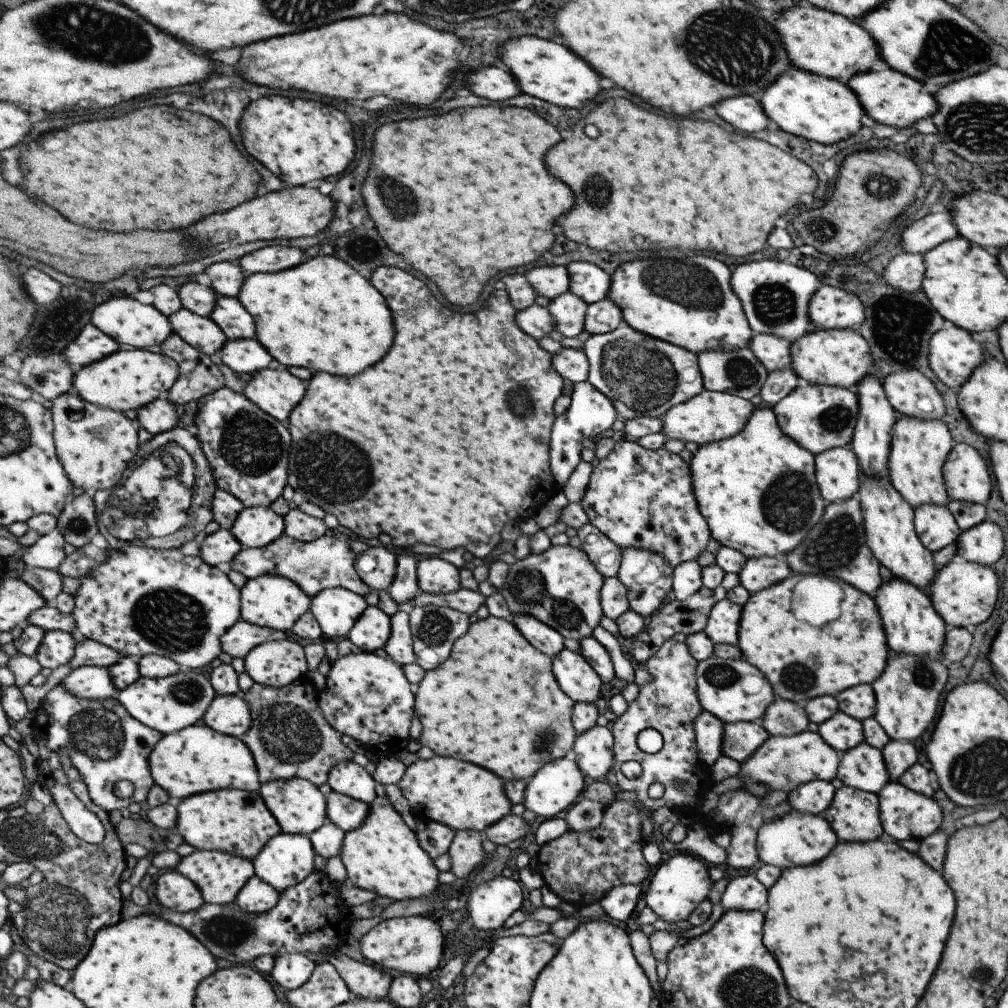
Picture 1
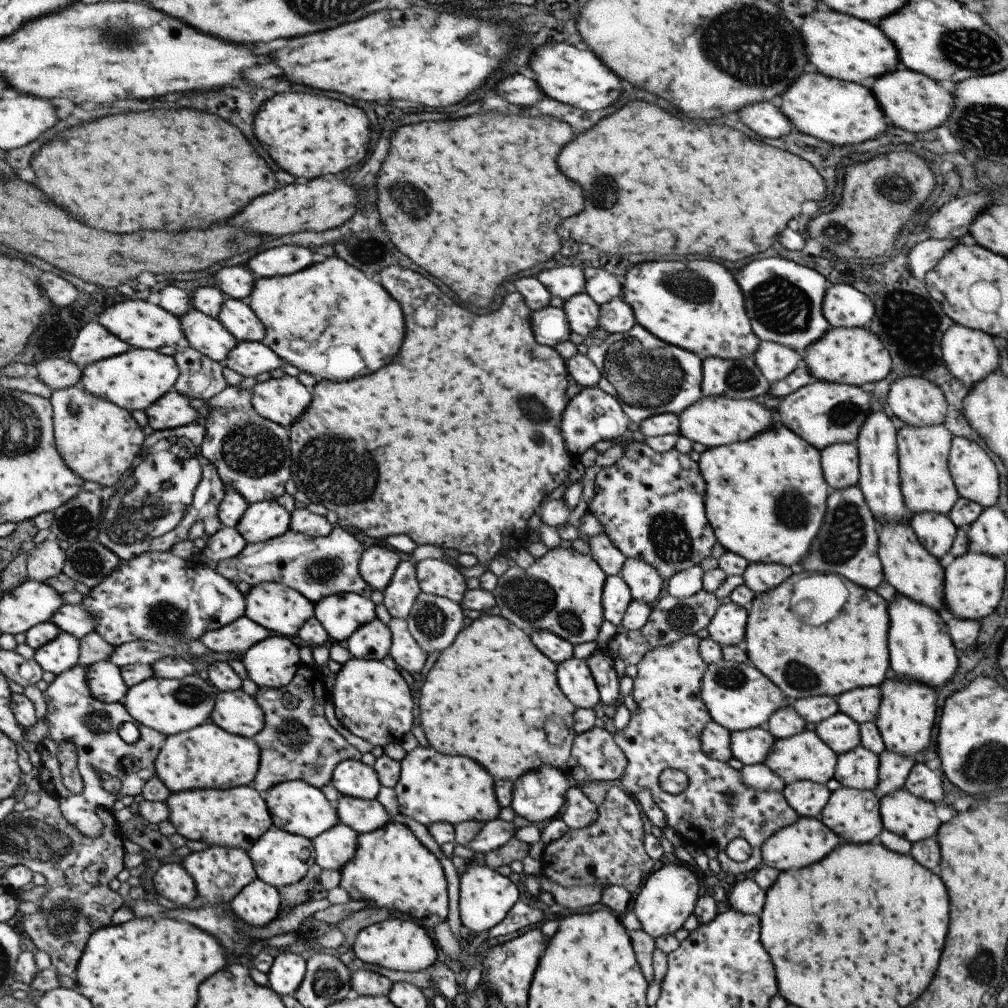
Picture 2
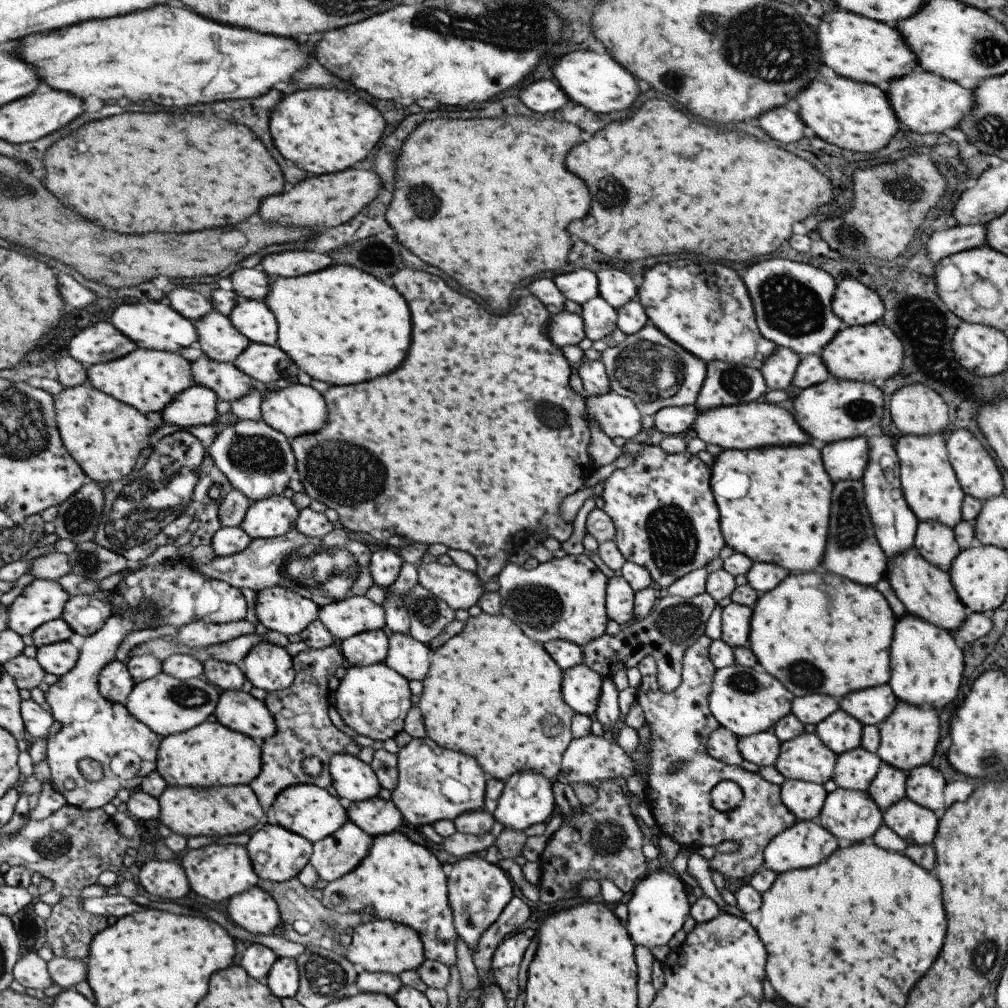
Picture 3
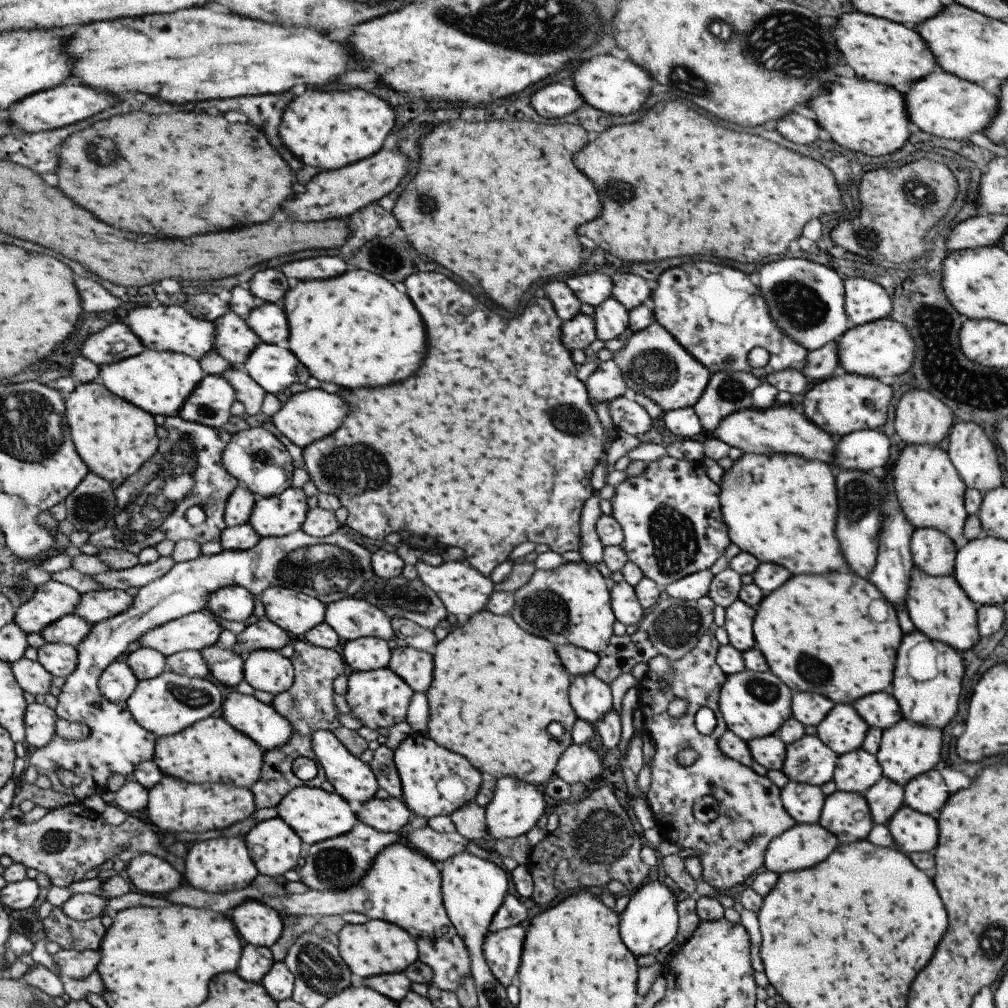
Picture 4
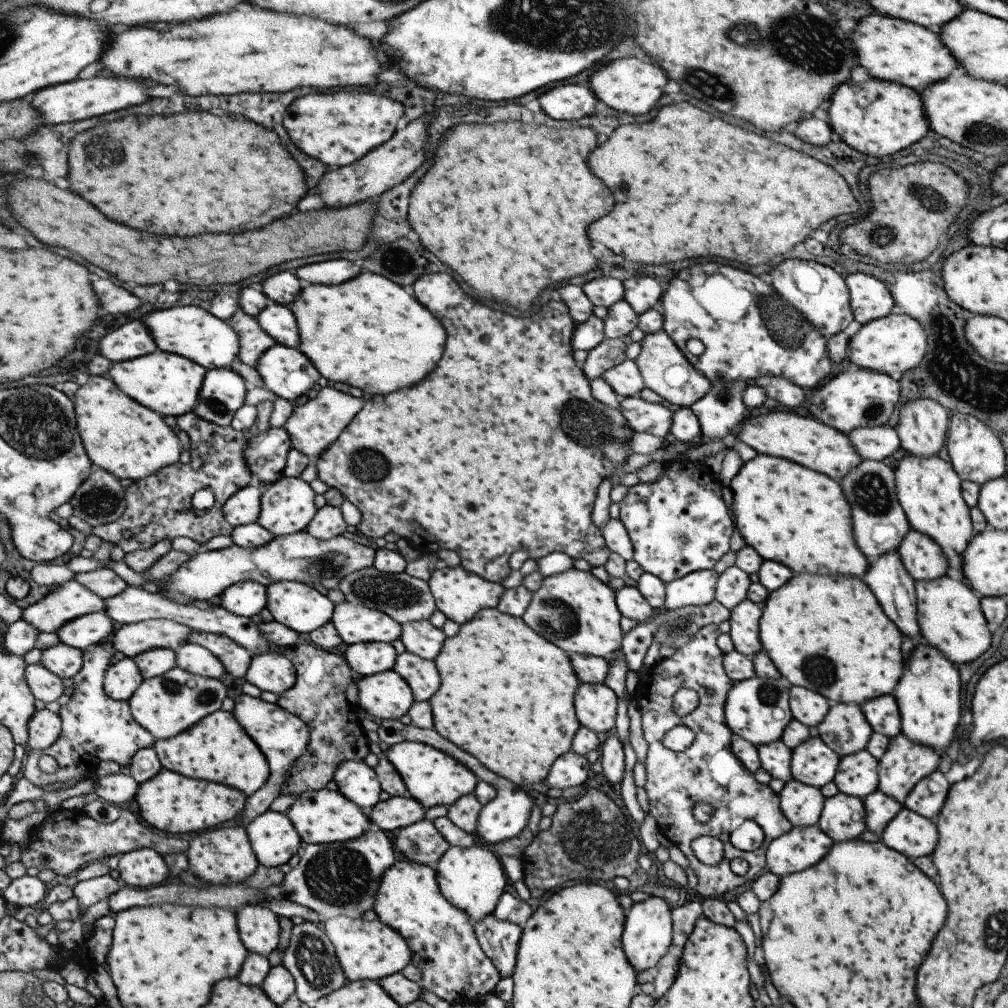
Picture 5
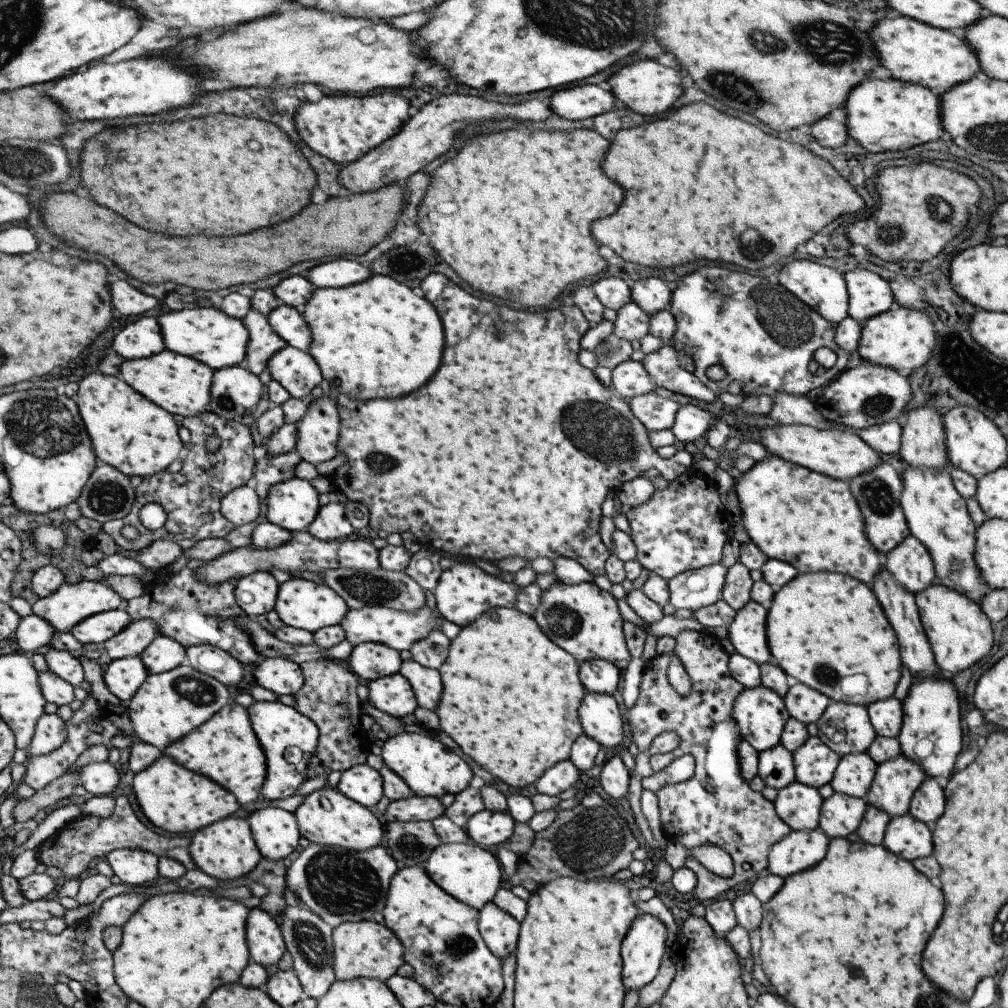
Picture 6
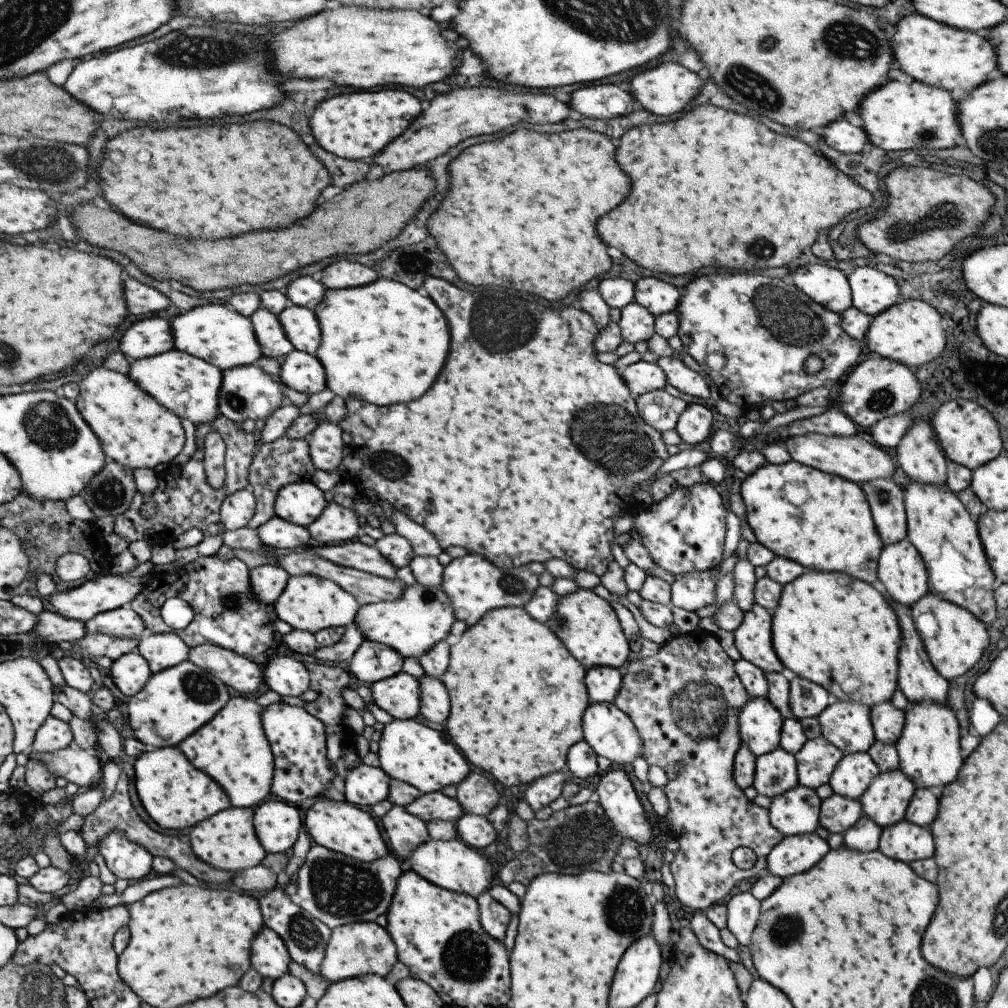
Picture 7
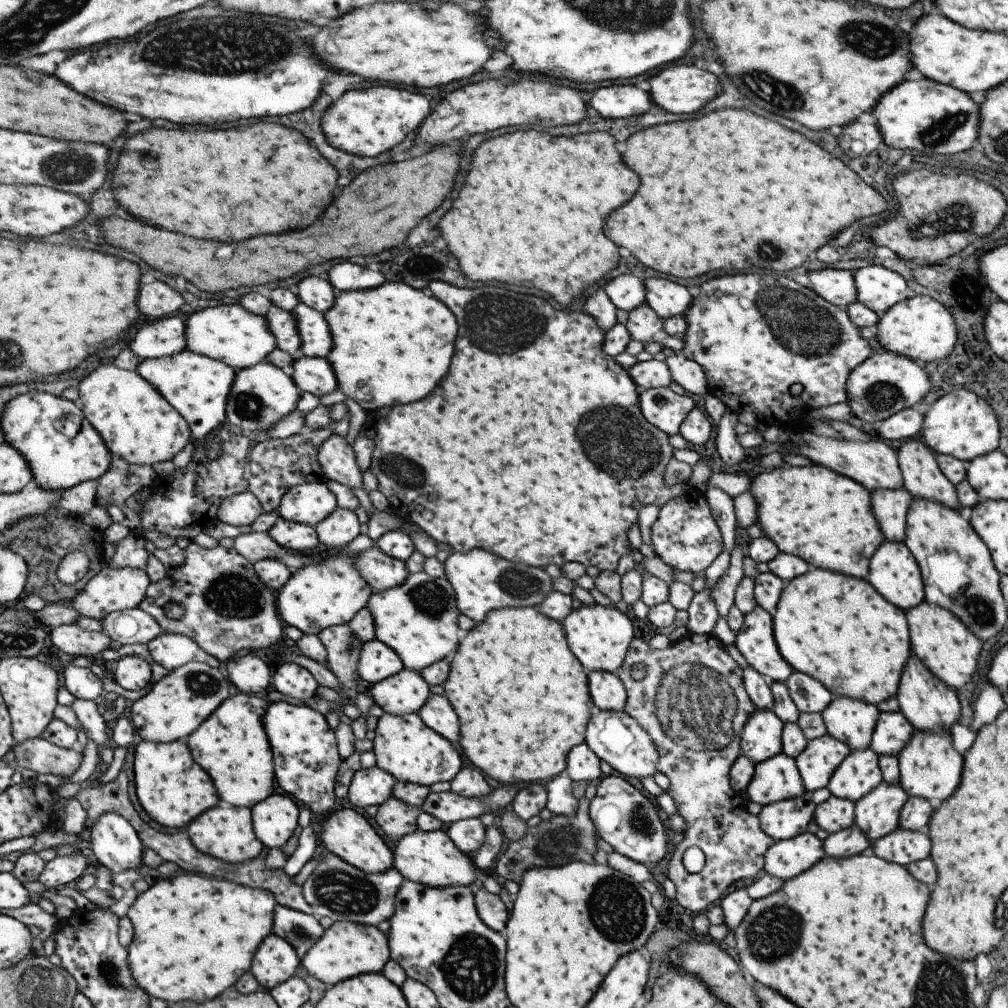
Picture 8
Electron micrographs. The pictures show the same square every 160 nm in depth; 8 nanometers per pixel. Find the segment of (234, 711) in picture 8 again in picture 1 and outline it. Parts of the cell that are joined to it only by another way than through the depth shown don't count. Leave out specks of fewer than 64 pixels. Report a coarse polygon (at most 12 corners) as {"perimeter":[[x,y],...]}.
{"perimeter":[[206,724],[164,735],[150,756],[175,802],[262,787],[243,739]]}

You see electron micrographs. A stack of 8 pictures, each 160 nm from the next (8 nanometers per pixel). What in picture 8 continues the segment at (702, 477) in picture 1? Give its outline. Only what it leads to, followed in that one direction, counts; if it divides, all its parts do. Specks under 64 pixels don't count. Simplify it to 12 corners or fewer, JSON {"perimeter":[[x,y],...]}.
{"perimeter":[[819,465],[749,480],[779,551],[858,579],[884,541],[870,492]]}

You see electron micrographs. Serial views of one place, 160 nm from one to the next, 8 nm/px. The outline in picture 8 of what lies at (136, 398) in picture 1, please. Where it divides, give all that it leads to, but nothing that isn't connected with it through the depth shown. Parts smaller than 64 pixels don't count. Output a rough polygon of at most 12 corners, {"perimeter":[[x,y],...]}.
{"perimeter":[[185,350],[136,371],[196,440],[227,421],[238,370]]}

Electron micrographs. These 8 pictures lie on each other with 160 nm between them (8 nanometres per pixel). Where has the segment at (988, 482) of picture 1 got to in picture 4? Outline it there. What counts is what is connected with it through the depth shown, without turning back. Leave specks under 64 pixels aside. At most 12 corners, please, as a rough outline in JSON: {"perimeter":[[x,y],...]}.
{"perimeter":[[955,421],[943,448],[967,489],[1001,486],[980,426]]}

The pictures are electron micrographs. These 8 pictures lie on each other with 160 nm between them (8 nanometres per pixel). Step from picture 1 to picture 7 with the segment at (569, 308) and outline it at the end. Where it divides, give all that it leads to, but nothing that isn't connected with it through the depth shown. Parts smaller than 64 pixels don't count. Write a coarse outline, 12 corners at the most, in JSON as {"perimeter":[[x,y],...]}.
{"perimeter":[[634,300],[617,322],[622,340],[643,342],[654,333],[655,317]]}

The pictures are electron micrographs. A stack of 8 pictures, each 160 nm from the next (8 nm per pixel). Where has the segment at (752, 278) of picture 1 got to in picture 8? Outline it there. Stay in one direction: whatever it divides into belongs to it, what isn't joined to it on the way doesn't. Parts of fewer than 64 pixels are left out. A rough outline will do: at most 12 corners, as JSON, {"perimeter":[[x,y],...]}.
{"perimeter":[[821,268],[807,273],[813,293],[845,310],[855,302],[852,273]]}

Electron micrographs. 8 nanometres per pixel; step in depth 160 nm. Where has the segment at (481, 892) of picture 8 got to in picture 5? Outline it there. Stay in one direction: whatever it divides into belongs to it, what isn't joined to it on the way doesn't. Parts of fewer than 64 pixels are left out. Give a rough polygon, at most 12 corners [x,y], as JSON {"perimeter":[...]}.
{"perimeter":[[487,915],[473,924],[500,978],[511,976],[522,928]]}

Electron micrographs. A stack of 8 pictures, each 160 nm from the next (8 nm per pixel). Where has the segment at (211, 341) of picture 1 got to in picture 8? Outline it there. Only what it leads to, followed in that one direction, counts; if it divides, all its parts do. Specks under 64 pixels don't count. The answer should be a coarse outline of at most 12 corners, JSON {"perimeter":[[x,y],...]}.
{"perimeter":[[273,305],[265,317],[278,347],[294,357],[302,338],[294,314]]}

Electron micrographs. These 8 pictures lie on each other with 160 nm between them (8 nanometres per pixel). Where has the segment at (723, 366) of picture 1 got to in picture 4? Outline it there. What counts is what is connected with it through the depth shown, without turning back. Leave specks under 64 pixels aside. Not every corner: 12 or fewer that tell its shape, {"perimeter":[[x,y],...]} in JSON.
{"perimeter":[[724,367],[710,373],[692,406],[703,430],[753,406],[761,383]]}

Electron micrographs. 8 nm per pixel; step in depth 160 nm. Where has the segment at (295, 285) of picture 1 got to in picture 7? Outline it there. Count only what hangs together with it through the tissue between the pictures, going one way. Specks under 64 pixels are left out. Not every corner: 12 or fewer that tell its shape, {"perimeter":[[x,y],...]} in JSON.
{"perimeter":[[377,277],[314,311],[327,387],[406,403],[449,350],[429,296]]}

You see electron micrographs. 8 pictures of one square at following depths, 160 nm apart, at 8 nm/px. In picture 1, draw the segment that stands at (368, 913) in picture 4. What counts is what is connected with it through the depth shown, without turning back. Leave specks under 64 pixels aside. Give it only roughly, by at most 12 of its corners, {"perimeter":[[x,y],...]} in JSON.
{"perimeter":[[387,797],[346,834],[355,887],[438,900],[439,871]]}

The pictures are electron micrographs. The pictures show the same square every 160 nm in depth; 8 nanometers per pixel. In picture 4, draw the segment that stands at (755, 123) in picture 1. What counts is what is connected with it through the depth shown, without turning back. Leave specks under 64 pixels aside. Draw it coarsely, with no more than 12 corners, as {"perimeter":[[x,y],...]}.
{"perimeter":[[799,114],[776,120],[788,141],[808,145],[823,136],[820,126]]}

